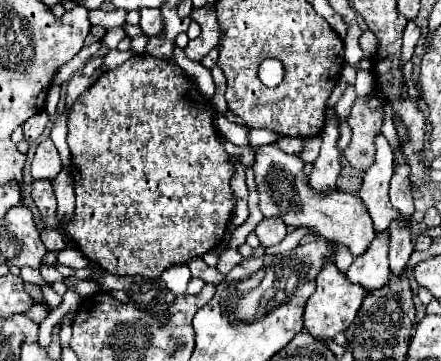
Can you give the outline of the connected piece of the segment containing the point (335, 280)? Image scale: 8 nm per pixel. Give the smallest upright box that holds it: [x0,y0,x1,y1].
[304,264,366,340]

